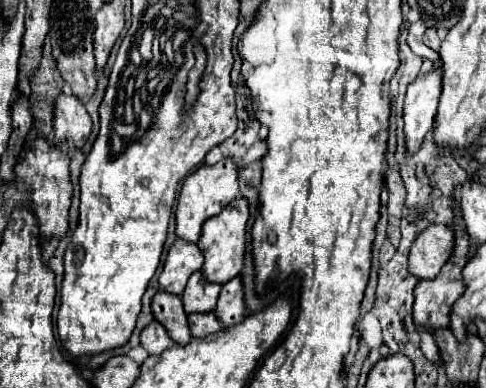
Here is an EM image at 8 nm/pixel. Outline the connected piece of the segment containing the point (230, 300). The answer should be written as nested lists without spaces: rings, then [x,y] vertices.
[[[236,277],[232,281],[228,281],[224,287],[222,287],[222,293],[220,293],[220,299],[218,299],[218,309],[214,311],[216,315],[220,315],[220,319],[224,321],[224,327],[228,325],[234,325],[234,323],[240,323],[244,319],[244,313],[246,313],[246,303],[242,299],[242,277]]]

